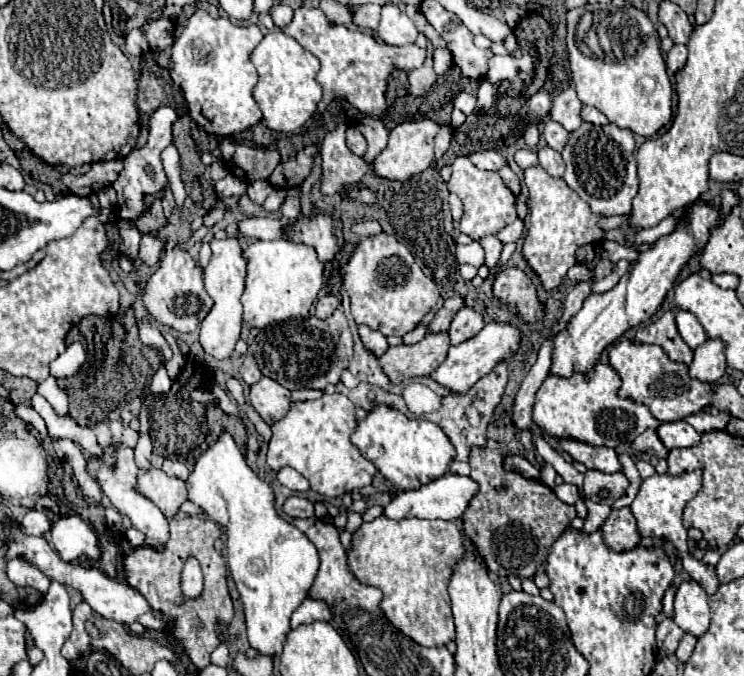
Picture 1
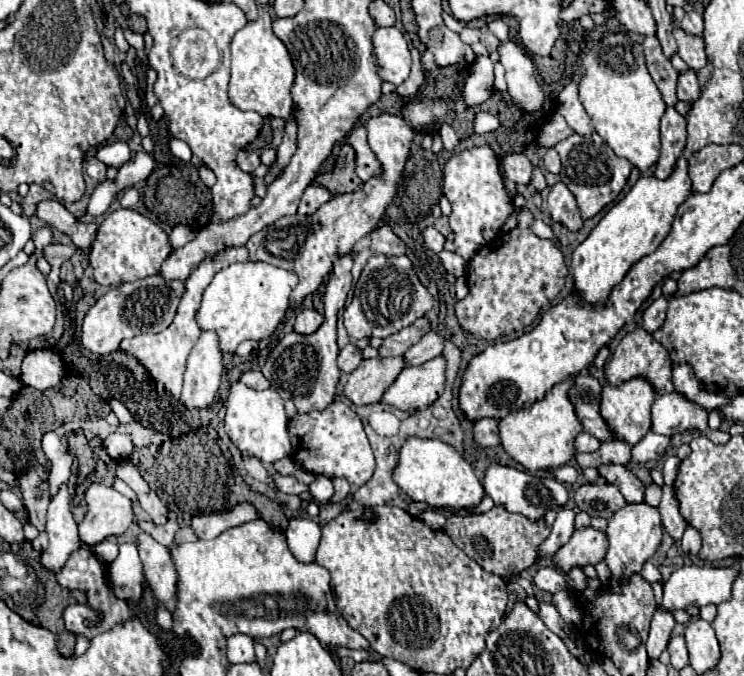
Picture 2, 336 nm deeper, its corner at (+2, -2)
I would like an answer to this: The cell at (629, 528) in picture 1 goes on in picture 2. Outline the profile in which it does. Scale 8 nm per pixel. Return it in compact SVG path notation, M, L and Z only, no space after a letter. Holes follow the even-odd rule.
M592 526L578 528L568 544L564 544L556 554L554 562L562 572L568 572L574 566L598 564L606 556L606 532Z

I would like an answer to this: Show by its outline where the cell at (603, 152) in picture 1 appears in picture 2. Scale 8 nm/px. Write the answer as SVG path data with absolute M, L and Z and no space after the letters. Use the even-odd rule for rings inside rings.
M596 132L588 138L580 136L580 134L572 134L570 138L558 142L554 148L562 158L560 180L576 196L576 202L582 210L584 220L596 216L604 206L612 204L618 198L618 194L622 192L622 188L630 176L632 164L626 158L616 156L614 150Z

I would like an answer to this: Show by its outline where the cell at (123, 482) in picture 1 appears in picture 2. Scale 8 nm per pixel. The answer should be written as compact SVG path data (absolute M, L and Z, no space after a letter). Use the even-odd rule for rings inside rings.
M142 532L136 536L136 548L144 566L144 576L154 590L158 602L162 602L170 612L176 606L176 568L170 558L170 550L158 544L150 534Z

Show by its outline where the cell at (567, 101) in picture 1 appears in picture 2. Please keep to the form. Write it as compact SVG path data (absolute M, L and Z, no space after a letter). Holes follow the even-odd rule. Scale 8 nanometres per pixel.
M554 114L554 116L548 120L548 124L542 128L542 132L540 132L540 136L538 136L538 144L544 146L544 148L552 148L552 146L556 146L558 142L566 140L568 136L572 136L572 134L574 134L574 130L566 124L564 116Z

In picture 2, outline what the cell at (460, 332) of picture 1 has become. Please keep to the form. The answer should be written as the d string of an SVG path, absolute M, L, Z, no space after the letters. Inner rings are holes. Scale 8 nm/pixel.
M428 332L418 344L414 344L406 354L404 354L404 360L406 360L406 366L418 366L418 364L424 364L436 356L440 356L444 350L444 340L438 332Z

